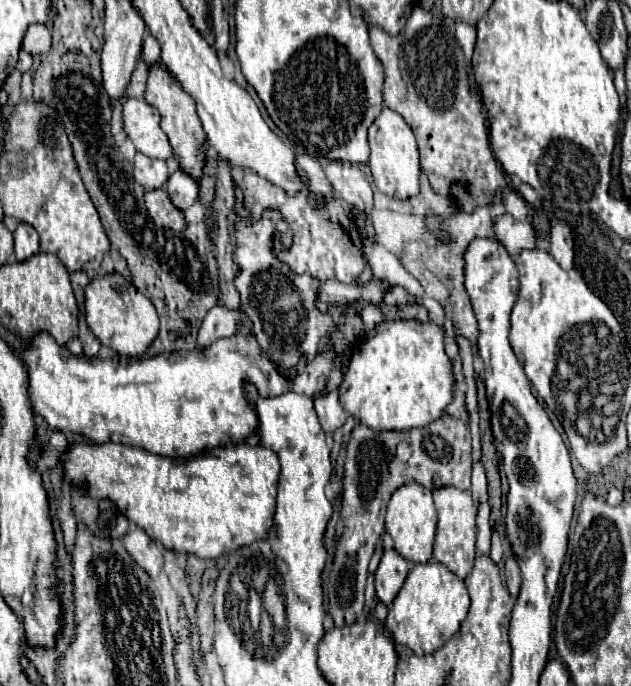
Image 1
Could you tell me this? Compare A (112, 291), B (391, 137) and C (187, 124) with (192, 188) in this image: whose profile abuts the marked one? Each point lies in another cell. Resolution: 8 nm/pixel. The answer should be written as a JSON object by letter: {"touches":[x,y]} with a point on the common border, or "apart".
{"A":"apart","B":"apart","C":{"touches":[189,175]}}

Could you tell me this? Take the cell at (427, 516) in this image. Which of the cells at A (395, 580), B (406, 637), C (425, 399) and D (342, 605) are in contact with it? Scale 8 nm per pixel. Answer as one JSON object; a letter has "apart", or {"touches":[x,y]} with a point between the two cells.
{"A":{"touches":[402,556]},"B":{"touches":[422,563]},"C":"apart","D":{"touches":[394,492]}}

